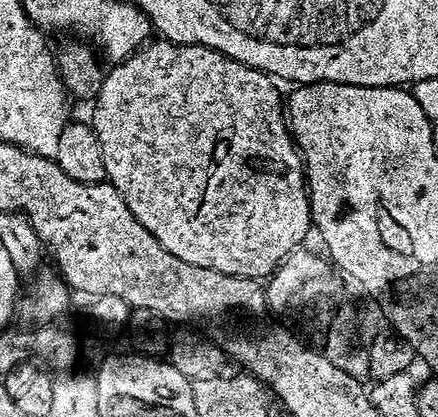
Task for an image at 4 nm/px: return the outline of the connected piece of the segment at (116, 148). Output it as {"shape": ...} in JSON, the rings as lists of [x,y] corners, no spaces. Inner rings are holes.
{"shape":[[[166,38],[158,39],[152,39],[131,56],[124,57],[111,69],[106,69],[99,95],[94,97],[95,113],[89,117],[89,123],[95,129],[97,142],[101,142],[101,158],[105,158],[107,180],[115,187],[117,194],[125,198],[125,206],[133,210],[133,218],[137,218],[137,222],[141,222],[141,226],[145,226],[145,230],[149,230],[149,234],[153,234],[153,238],[157,238],[157,242],[161,242],[169,254],[181,258],[181,262],[205,266],[221,274],[262,281],[278,270],[280,264],[302,245],[299,243],[306,238],[307,231],[313,228],[303,158],[291,139],[284,97],[279,97],[275,89],[276,81],[260,68],[251,68],[242,60],[235,60],[204,44],[174,44]]]}

